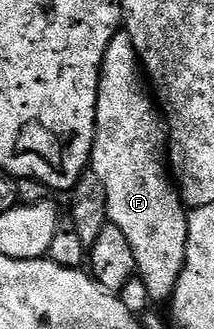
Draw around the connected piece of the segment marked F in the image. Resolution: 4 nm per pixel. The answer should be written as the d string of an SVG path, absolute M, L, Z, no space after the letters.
M127 32L115 34L110 40L110 48L106 48L104 57L104 67L100 69L100 87L98 88L98 104L96 105L96 135L92 145L92 157L90 168L102 180L106 188L106 200L108 201L108 221L113 222L126 235L126 240L130 240L130 248L134 248L134 260L136 261L136 273L146 284L146 292L150 292L153 303L167 303L171 299L172 293L176 290L176 285L180 279L180 273L186 260L186 244L188 243L188 215L183 202L180 201L180 191L176 189L173 179L169 177L170 170L166 165L166 155L168 153L168 127L164 120L164 115L160 112L160 107L154 101L145 79L142 77L142 67L140 59L136 57L134 40L130 40Z

